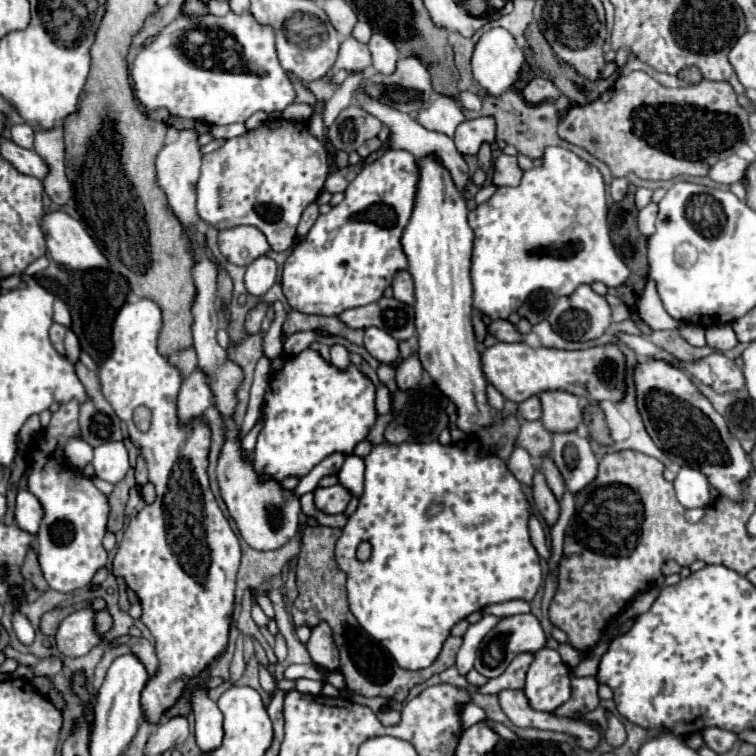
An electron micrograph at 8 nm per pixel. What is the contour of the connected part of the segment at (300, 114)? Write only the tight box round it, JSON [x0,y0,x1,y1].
[281,104,311,122]

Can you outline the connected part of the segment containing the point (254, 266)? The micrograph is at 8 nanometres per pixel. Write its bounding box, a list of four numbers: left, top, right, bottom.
[245,256,277,296]

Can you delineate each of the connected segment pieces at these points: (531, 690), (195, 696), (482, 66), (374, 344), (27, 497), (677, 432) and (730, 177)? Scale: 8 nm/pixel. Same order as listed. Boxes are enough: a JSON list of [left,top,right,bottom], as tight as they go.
[[523,648,571,712],[191,688,223,752],[471,28,523,96],[365,328,401,368],[15,490,43,534],[633,360,751,500],[709,156,749,184]]

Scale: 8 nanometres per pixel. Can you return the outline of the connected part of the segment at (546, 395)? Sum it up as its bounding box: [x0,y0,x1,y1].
[539,390,581,432]

